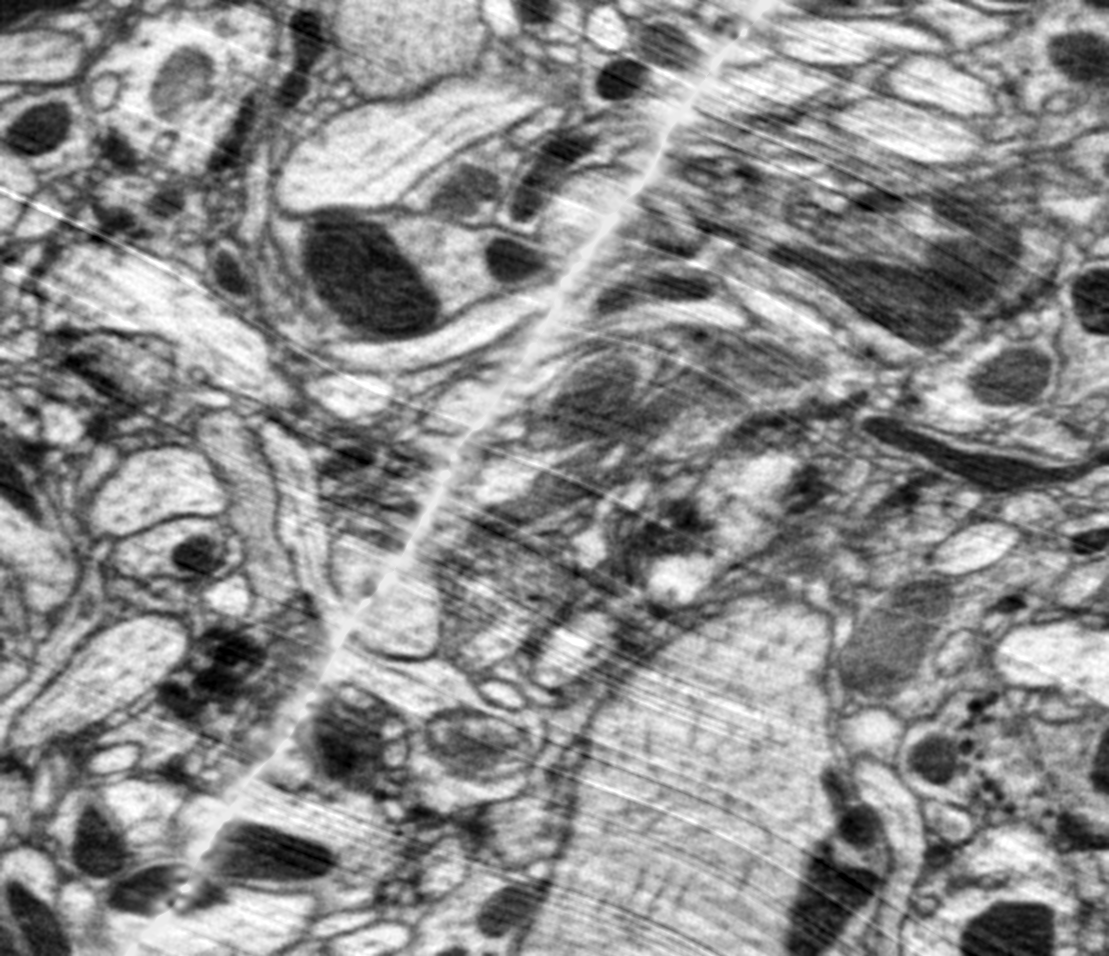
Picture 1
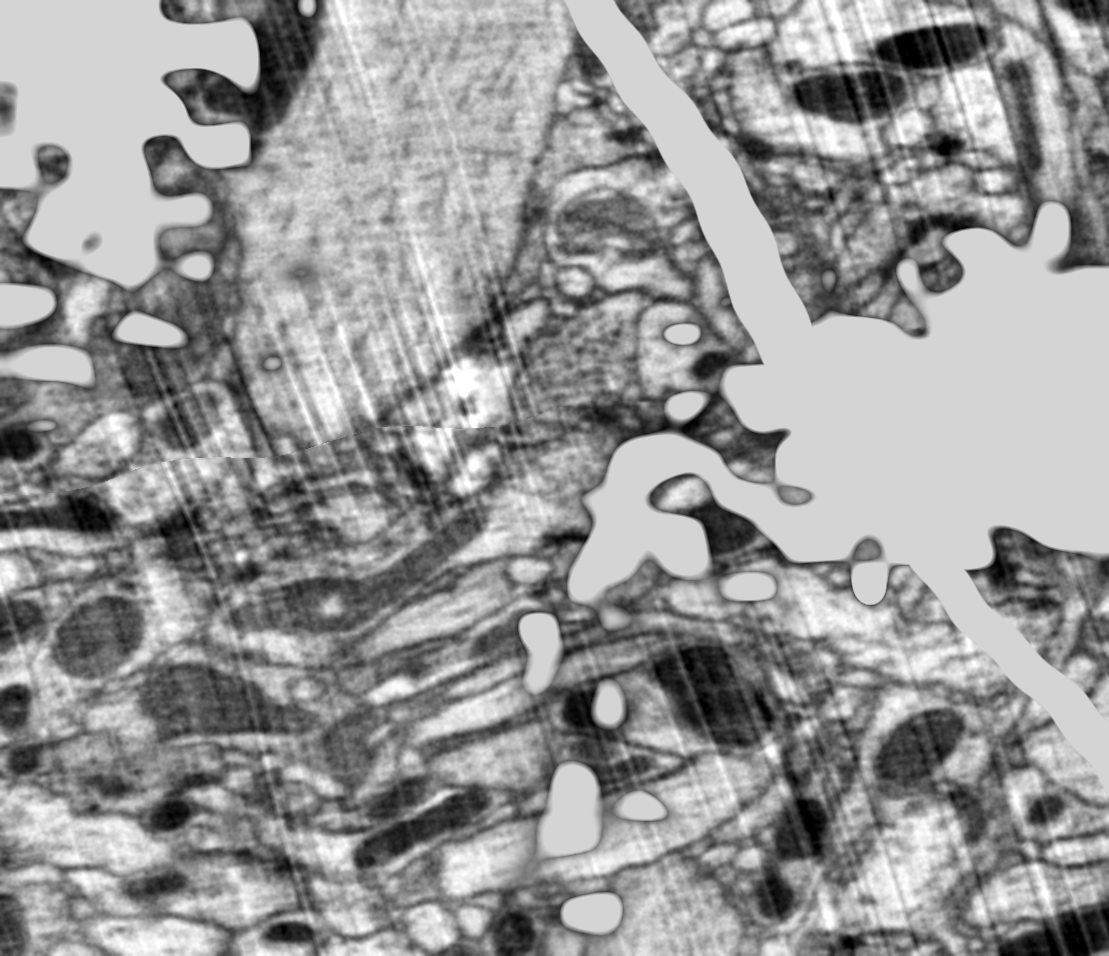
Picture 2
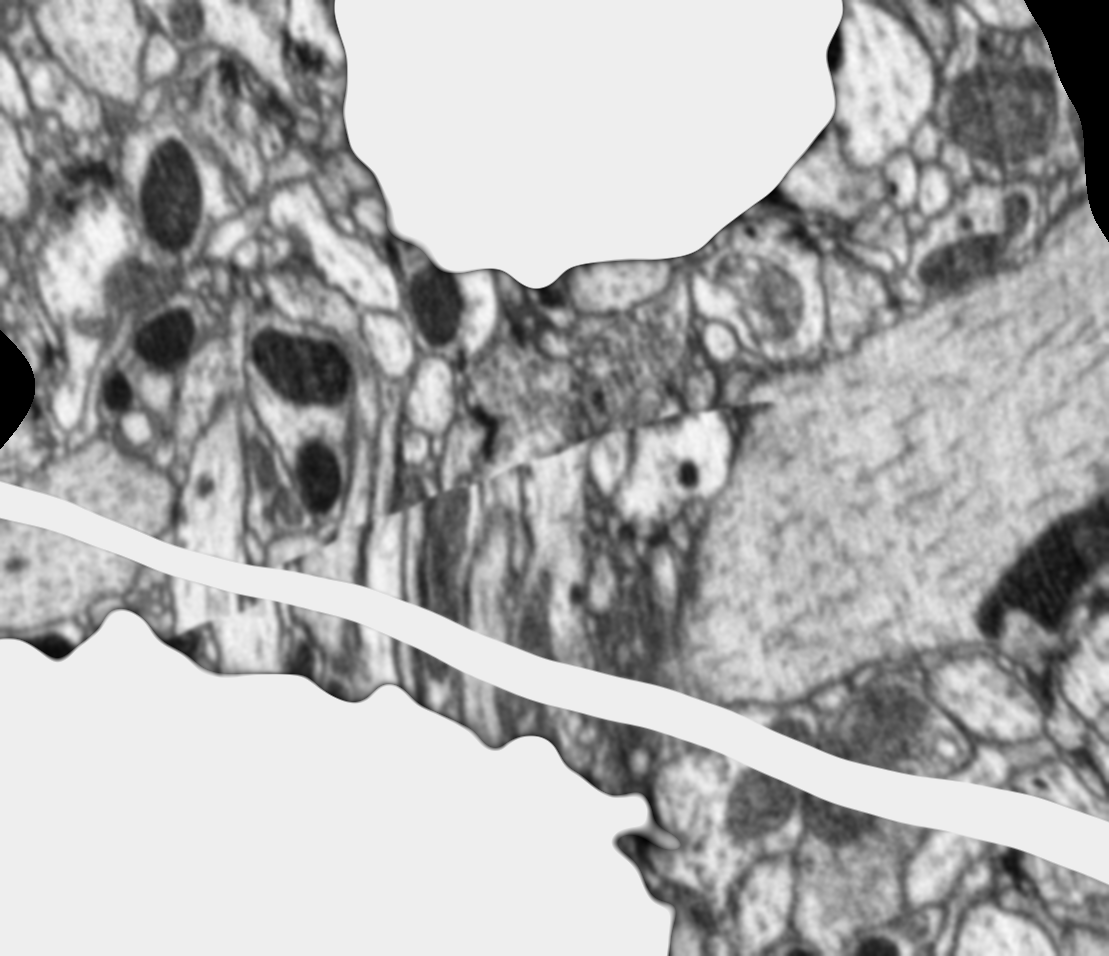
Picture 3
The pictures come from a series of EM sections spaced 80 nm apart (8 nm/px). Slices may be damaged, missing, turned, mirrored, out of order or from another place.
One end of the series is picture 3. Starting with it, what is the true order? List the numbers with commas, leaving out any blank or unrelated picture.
3, 2, 1

